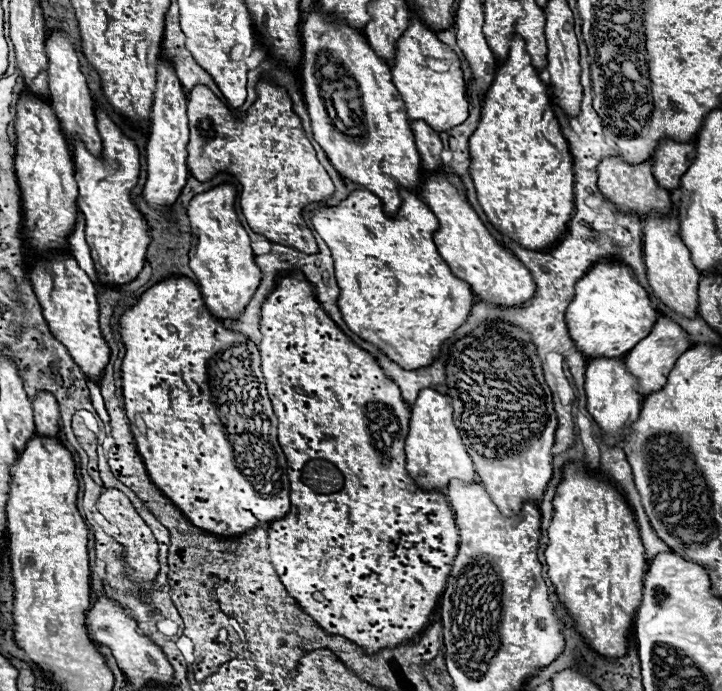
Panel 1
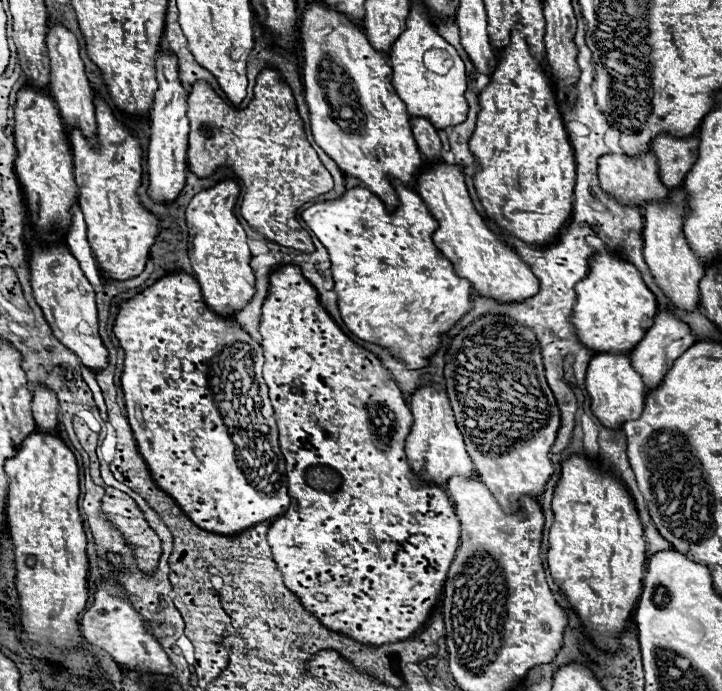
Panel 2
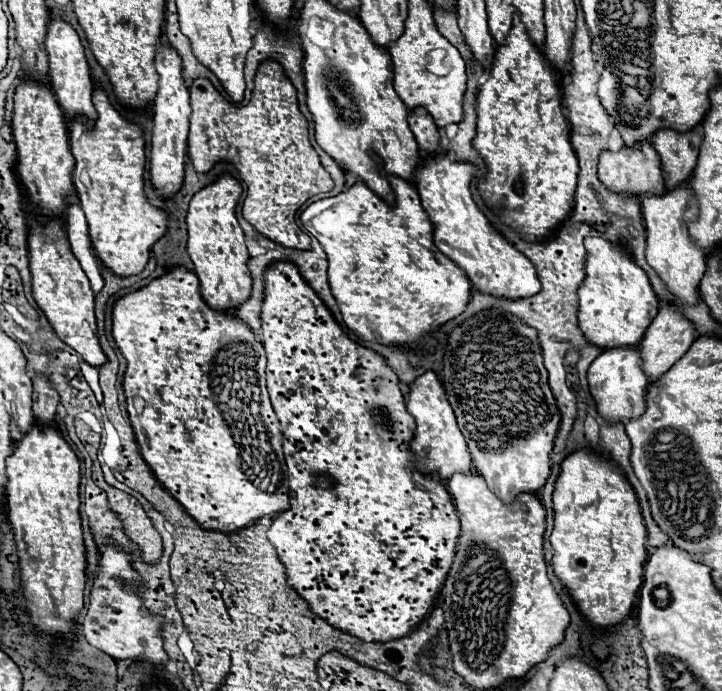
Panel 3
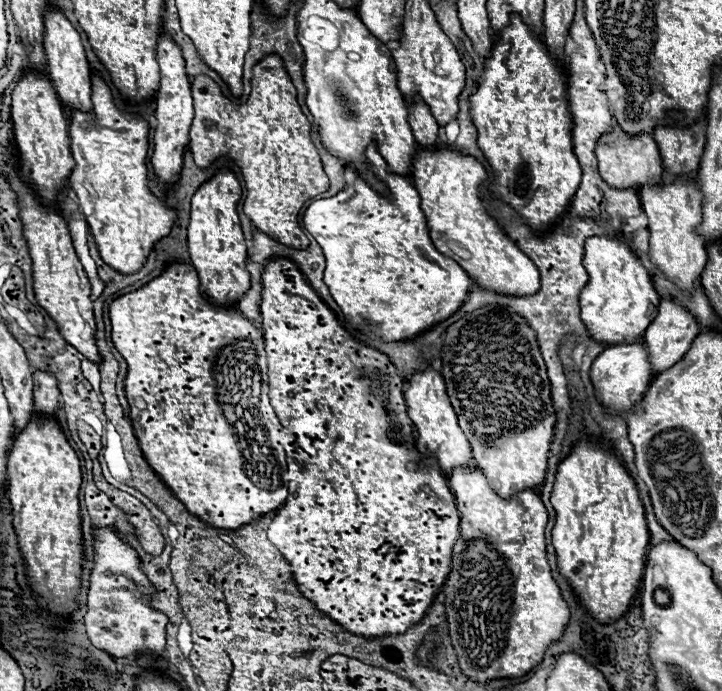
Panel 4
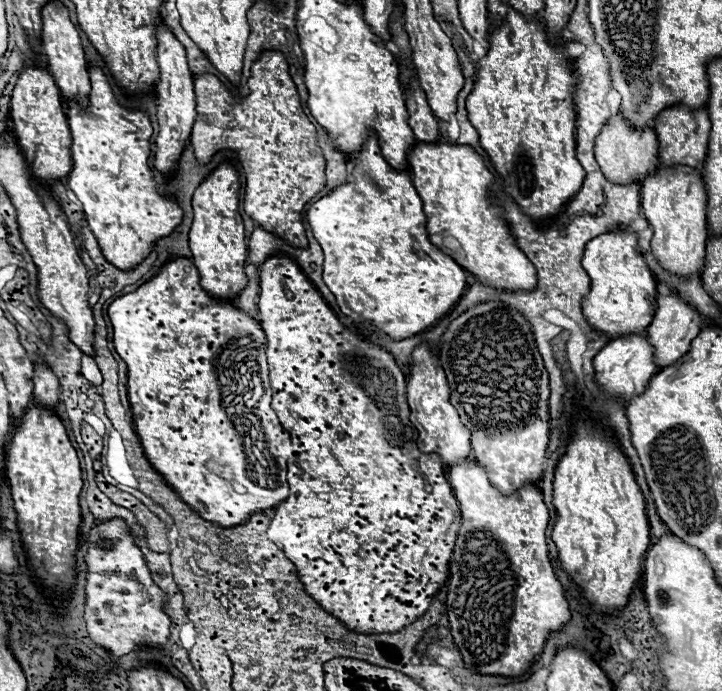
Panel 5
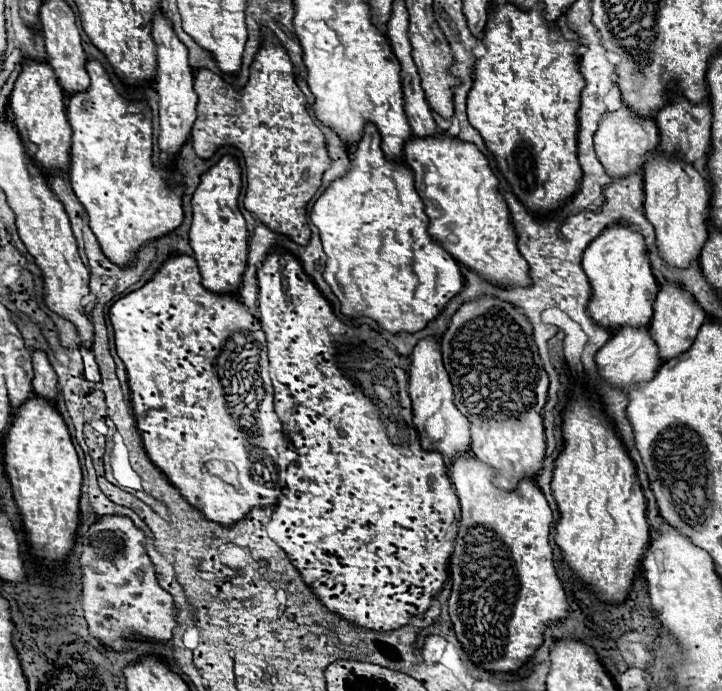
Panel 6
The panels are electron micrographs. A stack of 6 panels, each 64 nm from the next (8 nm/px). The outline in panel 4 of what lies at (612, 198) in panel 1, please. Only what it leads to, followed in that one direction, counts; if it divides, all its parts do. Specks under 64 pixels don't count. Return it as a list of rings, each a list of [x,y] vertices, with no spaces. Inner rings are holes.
[[[618,126],[610,132],[610,140],[616,138],[612,146],[602,142],[596,148],[596,158],[600,164],[600,176],[602,180],[612,188],[642,188],[646,184],[658,184],[662,182],[662,158],[658,154],[656,142],[650,138],[650,134],[642,136],[626,136]]]

